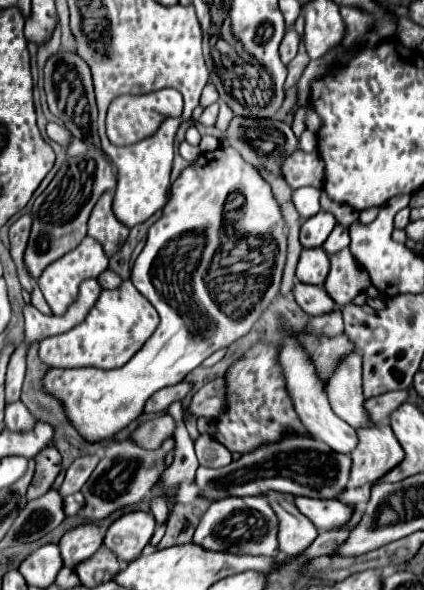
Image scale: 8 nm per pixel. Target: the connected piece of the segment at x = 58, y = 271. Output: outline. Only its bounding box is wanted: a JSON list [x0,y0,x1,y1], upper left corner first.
[38,236,107,316]

